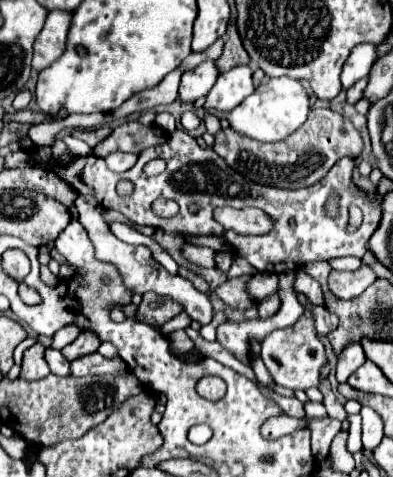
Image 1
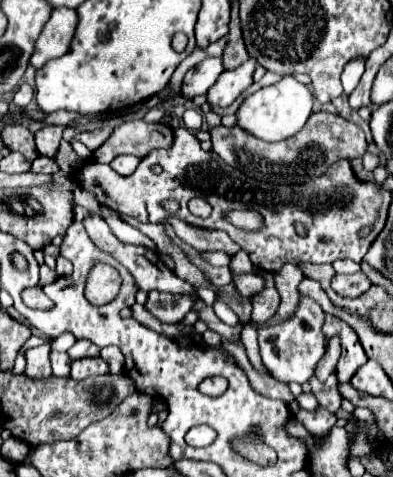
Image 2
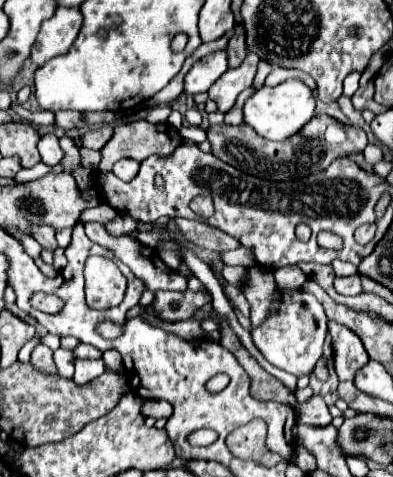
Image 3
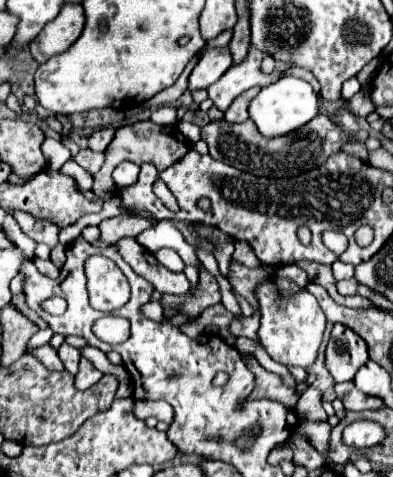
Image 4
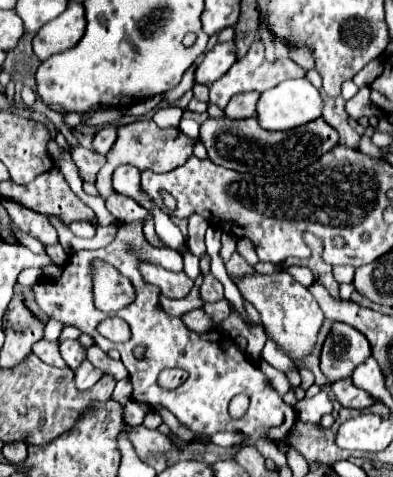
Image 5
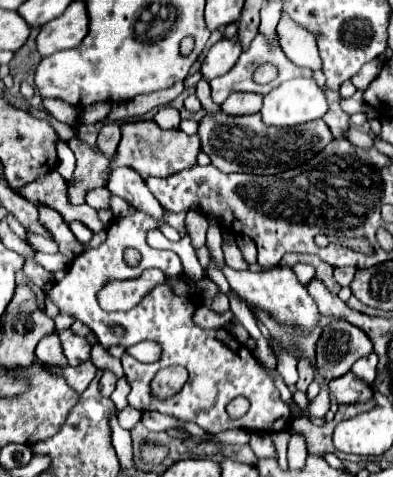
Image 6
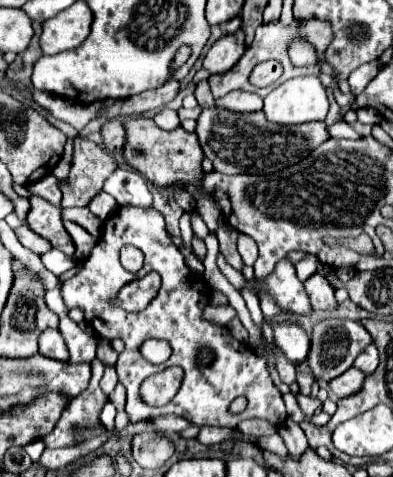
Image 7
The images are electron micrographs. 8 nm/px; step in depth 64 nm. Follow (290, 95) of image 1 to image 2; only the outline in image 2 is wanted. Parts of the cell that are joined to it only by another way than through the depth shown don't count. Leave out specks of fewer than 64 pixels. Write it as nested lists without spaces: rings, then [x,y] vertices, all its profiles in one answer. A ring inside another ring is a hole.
[[[284,76],[272,86],[264,86],[250,94],[236,110],[236,124],[252,136],[266,142],[280,142],[294,136],[312,112],[312,92],[292,76]]]

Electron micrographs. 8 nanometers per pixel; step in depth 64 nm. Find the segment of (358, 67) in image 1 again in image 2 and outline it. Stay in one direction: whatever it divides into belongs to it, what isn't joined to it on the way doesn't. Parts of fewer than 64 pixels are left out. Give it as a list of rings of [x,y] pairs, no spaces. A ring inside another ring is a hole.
[[[356,56],[352,58],[346,66],[344,66],[344,72],[342,72],[342,86],[344,86],[344,94],[350,94],[358,82],[360,82],[360,76],[364,74],[366,70],[366,56]]]

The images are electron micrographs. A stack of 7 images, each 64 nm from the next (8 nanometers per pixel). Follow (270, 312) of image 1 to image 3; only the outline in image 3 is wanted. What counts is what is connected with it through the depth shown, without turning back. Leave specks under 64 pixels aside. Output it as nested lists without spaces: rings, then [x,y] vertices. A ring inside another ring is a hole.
[[[254,266],[248,270],[250,280],[242,288],[250,304],[250,321],[253,327],[263,323],[269,314],[272,297],[277,289],[272,270]]]

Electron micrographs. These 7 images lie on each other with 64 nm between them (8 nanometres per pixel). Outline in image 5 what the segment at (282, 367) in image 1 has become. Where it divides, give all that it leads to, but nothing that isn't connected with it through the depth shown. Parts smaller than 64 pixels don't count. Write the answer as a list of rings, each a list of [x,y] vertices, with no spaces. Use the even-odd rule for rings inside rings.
[[[278,270],[270,276],[264,276],[264,274],[244,276],[236,284],[238,284],[244,300],[252,302],[256,306],[256,310],[260,312],[266,336],[270,340],[274,340],[276,346],[288,358],[304,360],[306,356],[312,354],[314,344],[318,340],[318,332],[324,322],[324,314],[322,314],[316,298],[308,292],[308,288],[304,288],[296,280],[292,280],[292,276],[288,276],[282,270]]]

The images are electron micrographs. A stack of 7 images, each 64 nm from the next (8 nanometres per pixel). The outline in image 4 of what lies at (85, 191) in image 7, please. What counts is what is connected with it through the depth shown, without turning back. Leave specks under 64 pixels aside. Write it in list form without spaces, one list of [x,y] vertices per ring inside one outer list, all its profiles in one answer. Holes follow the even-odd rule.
[[[84,148],[78,152],[78,156],[74,158],[82,168],[86,168],[88,172],[96,174],[104,162],[104,154],[102,152],[92,152],[90,148]]]

